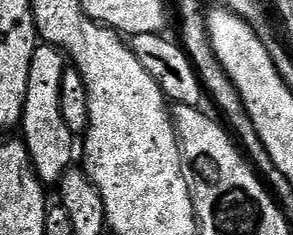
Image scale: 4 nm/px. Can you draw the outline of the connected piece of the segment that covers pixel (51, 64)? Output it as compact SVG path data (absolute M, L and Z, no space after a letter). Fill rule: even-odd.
M41 43L34 50L34 58L30 58L30 82L26 82L22 139L28 148L40 183L45 186L59 185L60 179L74 164L72 160L74 137L70 126L66 126L66 121L62 118L62 105L58 102L58 94L62 90L62 74L65 69L66 57L53 44Z

